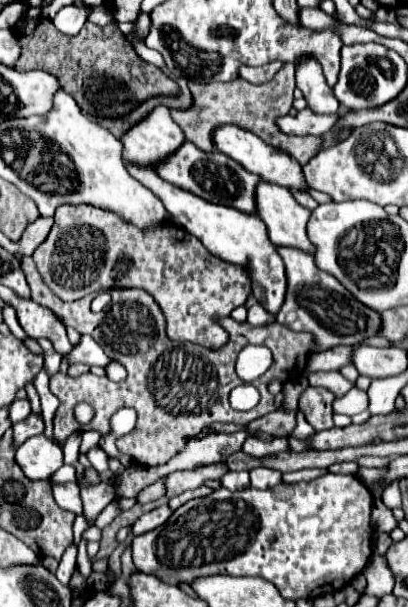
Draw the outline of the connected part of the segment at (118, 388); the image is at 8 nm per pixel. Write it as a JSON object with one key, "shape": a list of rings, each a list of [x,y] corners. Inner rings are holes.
{"shape":[[[30,258],[22,260],[22,270],[26,274],[28,286],[32,290],[32,300],[50,308],[66,326],[76,328],[80,334],[90,334],[96,340],[100,340],[100,346],[112,356],[112,360],[120,362],[128,370],[128,378],[122,382],[112,382],[107,377],[99,377],[91,372],[84,373],[77,378],[68,374],[56,372],[50,378],[50,392],[60,400],[60,408],[54,414],[54,440],[66,440],[72,432],[80,430],[110,430],[110,416],[118,408],[134,408],[138,410],[138,422],[132,432],[118,438],[118,450],[132,456],[140,464],[156,466],[168,462],[176,452],[180,452],[186,442],[200,434],[204,426],[212,422],[234,422],[238,426],[246,426],[252,420],[274,412],[274,396],[266,390],[268,382],[272,378],[278,378],[282,382],[290,380],[292,374],[298,378],[306,366],[308,352],[312,348],[312,336],[306,332],[294,332],[278,322],[268,324],[264,328],[250,326],[246,322],[237,322],[230,316],[218,320],[218,323],[230,334],[230,340],[226,348],[220,348],[220,352],[210,352],[204,348],[194,346],[194,360],[184,360],[182,376],[178,382],[174,382],[174,360],[166,360],[166,352],[174,352],[174,342],[166,336],[166,320],[160,312],[160,306],[154,302],[154,298],[144,290],[124,290],[116,288],[112,290],[112,302],[98,314],[90,310],[90,302],[94,294],[88,294],[80,298],[78,302],[62,302],[58,296],[50,292],[50,288],[42,282],[34,262]],[[246,344],[264,344],[270,348],[274,362],[254,382],[258,388],[262,400],[260,406],[256,406],[250,412],[238,412],[230,406],[228,394],[232,388],[240,386],[242,380],[234,372],[236,356]],[[294,368],[294,370],[292,370]],[[188,378],[188,380],[186,380]],[[78,402],[90,402],[96,410],[96,416],[90,424],[82,426],[74,420],[74,406]]]}

